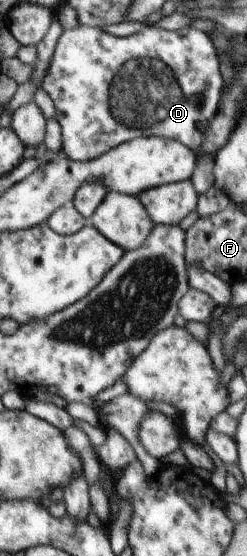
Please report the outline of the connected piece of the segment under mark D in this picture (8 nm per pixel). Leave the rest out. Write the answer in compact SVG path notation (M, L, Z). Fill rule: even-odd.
M80 25L75 29L66 29L59 40L55 56L49 70L43 80L42 88L54 102L56 115L54 118L61 124L63 130L63 150L72 159L77 161L91 161L99 159L103 154L110 152L125 142L142 137L166 137L176 139L182 144L188 145L194 152L199 152L207 133L207 128L215 114L219 111L219 102L223 98L224 78L220 72L220 60L218 60L217 48L207 32L190 28L190 25L176 31L168 31L148 26L141 31L127 37L116 37L102 32L100 27Z

